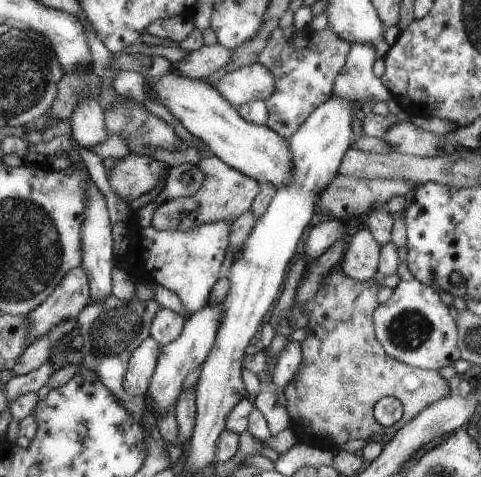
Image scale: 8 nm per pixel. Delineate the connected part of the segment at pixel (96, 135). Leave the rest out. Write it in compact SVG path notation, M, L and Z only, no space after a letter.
M86 98L80 100L69 116L71 137L78 146L92 149L108 137L104 123L103 110L97 101Z

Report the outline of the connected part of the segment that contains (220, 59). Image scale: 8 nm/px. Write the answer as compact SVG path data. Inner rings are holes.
M219 43L201 45L197 50L190 51L180 60L171 63L170 68L190 79L201 79L223 68L231 60L232 49Z

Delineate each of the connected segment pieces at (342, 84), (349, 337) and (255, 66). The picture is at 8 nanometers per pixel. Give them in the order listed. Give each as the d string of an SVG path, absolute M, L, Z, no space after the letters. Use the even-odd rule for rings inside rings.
M371 43L351 44L347 60L332 86L332 94L352 101L369 100L374 96L386 102L391 93L382 85L380 77L371 71L375 60L375 49Z
M337 267L326 276L324 285L316 295L299 309L300 315L308 318L308 323L304 327L307 337L299 342L302 352L301 370L286 384L282 394L286 400L291 429L300 442L312 447L321 447L335 454L341 451L341 446L345 446L345 442L353 442L355 438L369 440L373 434L394 434L399 427L407 425L409 420L432 402L439 401L447 392L451 392L447 381L435 370L412 367L391 358L385 354L384 347L380 345L376 336L373 336L371 312L377 306L375 294L379 290L377 286L379 279L381 276L376 272L369 280L356 281ZM382 396L393 396L402 404L402 417L388 427L379 425L373 419L373 405Z
M257 62L224 74L213 86L234 108L252 100L264 100L275 93L275 75Z

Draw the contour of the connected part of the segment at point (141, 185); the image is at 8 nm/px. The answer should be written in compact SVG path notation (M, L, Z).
M126 152L118 156L118 159L115 161L115 164L112 164L110 168L110 172L106 172L107 184L110 186L110 190L112 190L120 199L123 199L127 204L129 204L132 200L135 200L141 194L145 194L149 192L158 182L160 176L165 174L168 171L169 166L164 162L157 161L152 157L148 157L146 155L138 155L137 153Z

